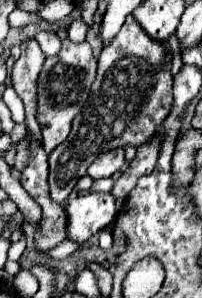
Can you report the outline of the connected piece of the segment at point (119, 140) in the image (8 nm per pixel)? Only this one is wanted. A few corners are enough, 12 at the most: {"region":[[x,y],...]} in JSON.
{"region":[[132,16],[48,156],[64,202],[98,154],[140,146],[172,110],[168,46]]}

